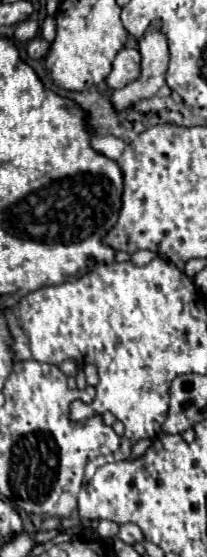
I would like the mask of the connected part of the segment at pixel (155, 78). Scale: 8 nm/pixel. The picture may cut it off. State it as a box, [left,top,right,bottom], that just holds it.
[110,28,168,110]

